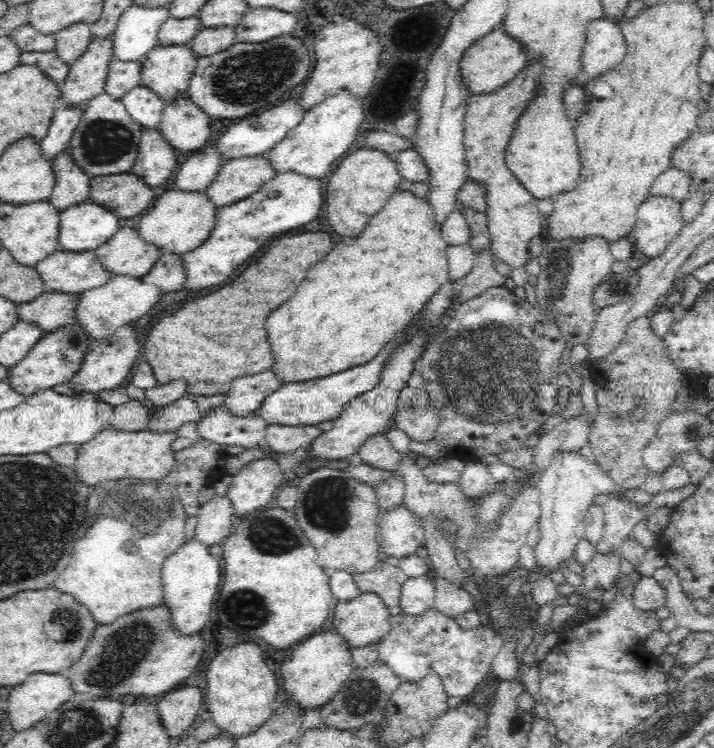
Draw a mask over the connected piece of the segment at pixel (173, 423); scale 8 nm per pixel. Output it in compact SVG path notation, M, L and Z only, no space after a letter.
M184 397L165 407L153 408L147 428L156 433L176 433L184 423L199 422L203 417L198 404Z

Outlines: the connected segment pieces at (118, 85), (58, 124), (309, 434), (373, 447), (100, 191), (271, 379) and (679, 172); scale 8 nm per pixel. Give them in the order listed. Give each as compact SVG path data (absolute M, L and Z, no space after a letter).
M112 57L106 76L105 91L114 99L121 98L135 86L142 85L142 67L138 60L120 60Z
M88 102L77 105L62 105L59 103L54 118L48 128L48 134L40 141L42 155L52 159L64 150L67 150L72 135L78 124L82 122L82 116L88 108Z
M269 425L265 439L269 443L268 451L294 452L302 446L312 446L323 432L317 425Z
M380 433L370 437L359 449L362 461L385 471L398 472L404 455L398 452L388 437Z
M133 173L94 176L90 201L108 208L118 219L144 214L155 200L154 190Z
M271 369L250 378L235 379L226 392L224 404L228 405L230 413L234 415L255 414L262 399L278 390L284 383L284 379L276 377Z
M673 166L662 172L662 175L656 178L652 184L650 196L668 196L674 198L678 203L682 204L689 196L692 178L690 172L682 169L676 169Z

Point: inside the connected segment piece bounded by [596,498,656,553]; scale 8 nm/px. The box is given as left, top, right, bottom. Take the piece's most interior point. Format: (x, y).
(620, 518)

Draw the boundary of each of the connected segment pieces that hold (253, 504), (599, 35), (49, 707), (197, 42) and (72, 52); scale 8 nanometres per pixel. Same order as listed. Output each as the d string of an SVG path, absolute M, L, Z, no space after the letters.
M266 456L235 470L226 495L232 500L237 521L250 511L270 506L284 482L279 465Z
M603 18L590 21L586 27L581 68L590 78L602 76L626 58L626 50L620 23Z
M32 674L22 686L12 690L8 706L10 724L16 732L33 728L62 704L77 697L68 674Z
M220 25L202 27L188 43L196 56L210 56L230 48L236 42L236 27Z
M75 22L55 33L56 53L64 63L71 64L79 56L82 56L94 35L90 32L91 24Z

